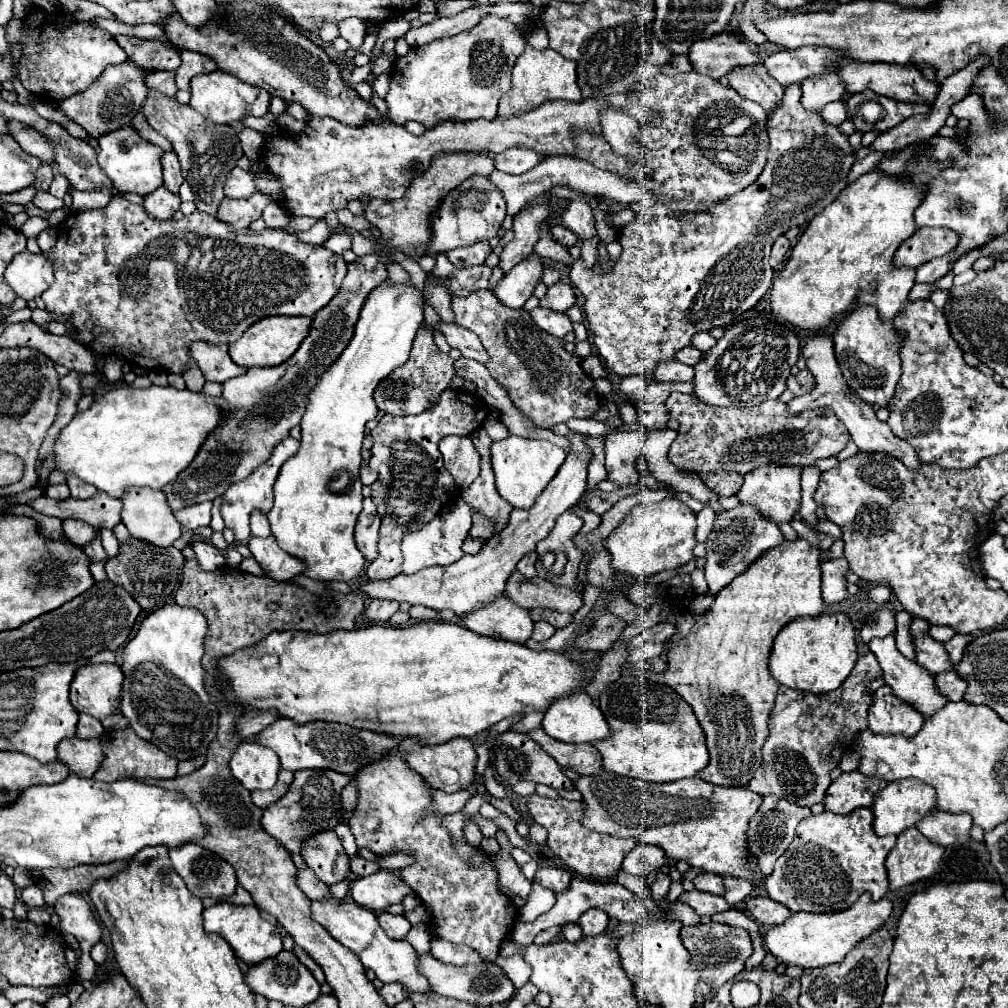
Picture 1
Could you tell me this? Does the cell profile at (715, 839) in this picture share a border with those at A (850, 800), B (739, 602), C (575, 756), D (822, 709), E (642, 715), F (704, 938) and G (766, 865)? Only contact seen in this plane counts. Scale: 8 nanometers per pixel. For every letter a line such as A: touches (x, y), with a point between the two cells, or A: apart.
A: apart
B: touches (719, 785)
C: touches (591, 773)
D: touches (753, 791)
E: touches (647, 780)
F: apart
G: touches (746, 840)

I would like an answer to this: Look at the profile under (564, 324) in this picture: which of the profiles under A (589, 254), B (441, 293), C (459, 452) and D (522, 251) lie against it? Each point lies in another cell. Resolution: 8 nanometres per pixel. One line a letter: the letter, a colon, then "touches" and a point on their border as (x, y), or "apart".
A: apart
B: apart
C: apart
D: apart

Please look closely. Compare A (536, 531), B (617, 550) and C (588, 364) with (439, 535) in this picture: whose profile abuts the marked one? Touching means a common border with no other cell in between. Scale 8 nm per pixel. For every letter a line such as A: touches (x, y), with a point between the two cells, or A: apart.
A: touches (434, 565)
B: apart
C: apart

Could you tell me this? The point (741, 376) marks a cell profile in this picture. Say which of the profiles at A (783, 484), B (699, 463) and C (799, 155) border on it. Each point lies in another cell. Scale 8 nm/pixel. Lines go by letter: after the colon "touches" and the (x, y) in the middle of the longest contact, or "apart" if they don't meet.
A: apart
B: touches (730, 406)
C: touches (734, 321)

